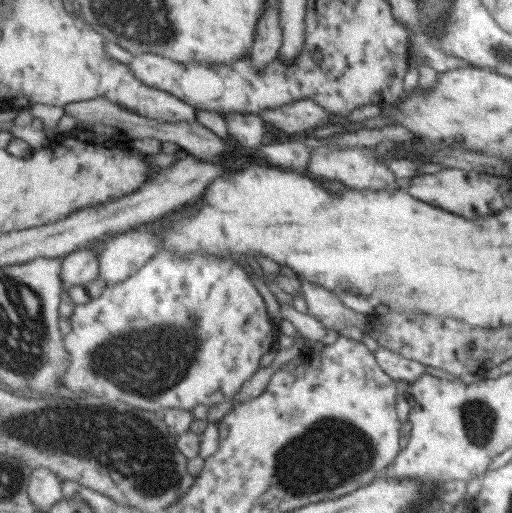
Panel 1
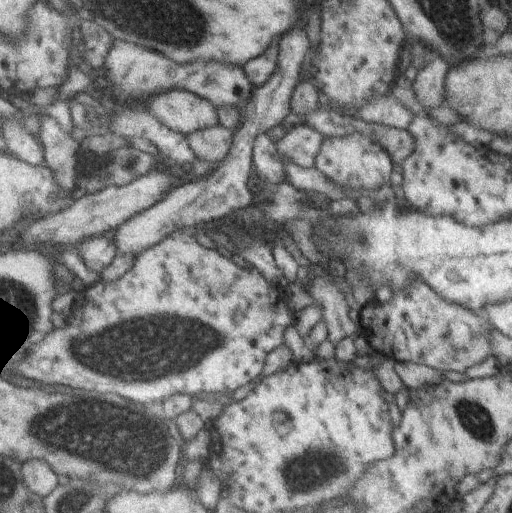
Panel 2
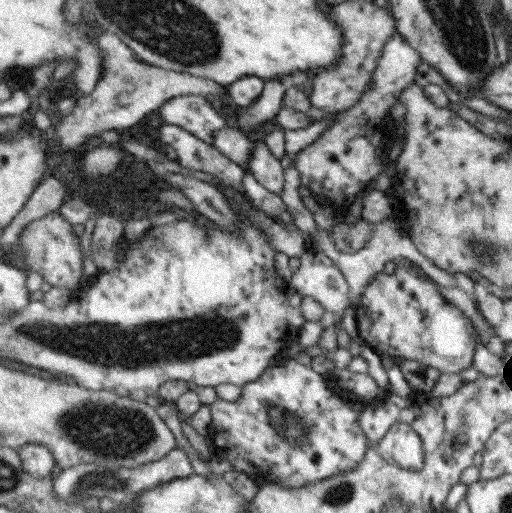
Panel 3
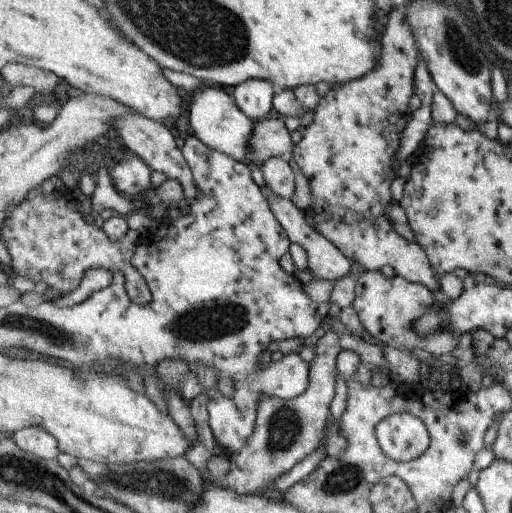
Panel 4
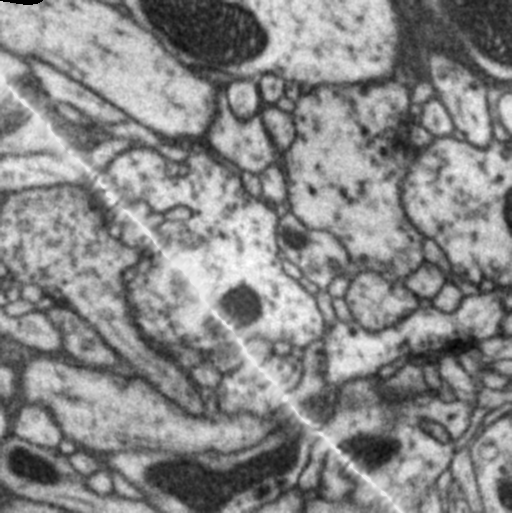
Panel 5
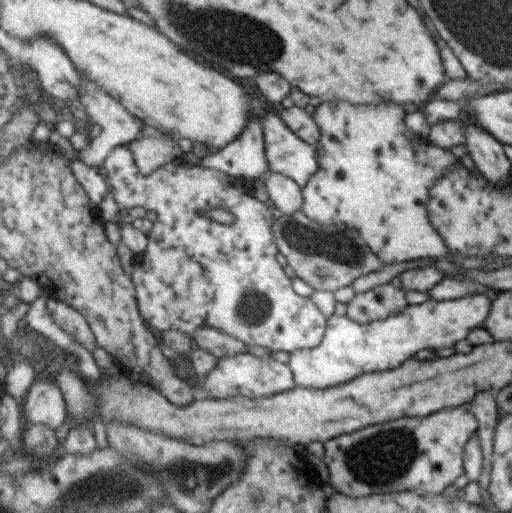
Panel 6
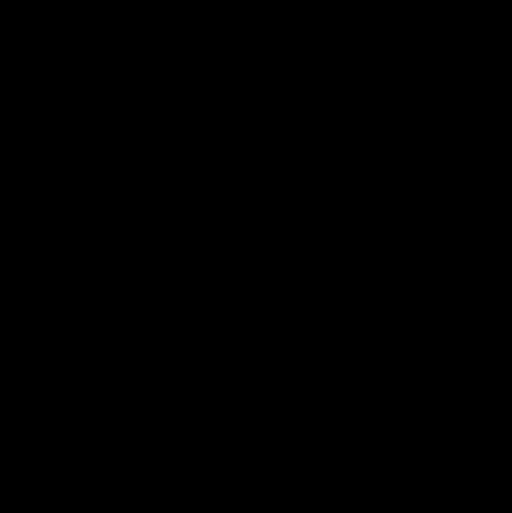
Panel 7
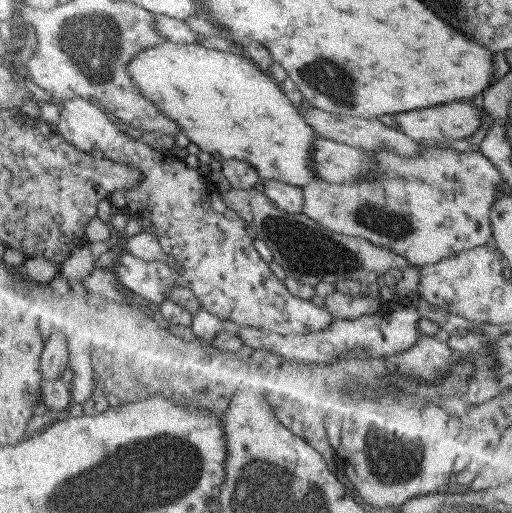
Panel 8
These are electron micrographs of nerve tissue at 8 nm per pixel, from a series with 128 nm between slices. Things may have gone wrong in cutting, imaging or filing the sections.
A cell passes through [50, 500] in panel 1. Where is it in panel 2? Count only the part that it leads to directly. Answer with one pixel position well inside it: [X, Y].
[40, 479]

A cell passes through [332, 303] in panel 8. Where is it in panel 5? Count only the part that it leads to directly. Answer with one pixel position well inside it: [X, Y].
[374, 302]

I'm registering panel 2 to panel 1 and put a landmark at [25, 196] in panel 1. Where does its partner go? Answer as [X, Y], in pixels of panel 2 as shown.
[32, 199]

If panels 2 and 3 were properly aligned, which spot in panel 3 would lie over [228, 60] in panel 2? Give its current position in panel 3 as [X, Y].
[222, 67]

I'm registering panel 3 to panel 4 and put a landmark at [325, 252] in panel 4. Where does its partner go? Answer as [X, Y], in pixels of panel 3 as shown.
[320, 254]

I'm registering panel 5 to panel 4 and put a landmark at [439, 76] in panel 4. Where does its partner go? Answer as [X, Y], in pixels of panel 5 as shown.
[433, 76]

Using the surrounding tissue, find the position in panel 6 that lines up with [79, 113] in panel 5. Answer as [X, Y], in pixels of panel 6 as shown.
[80, 114]

